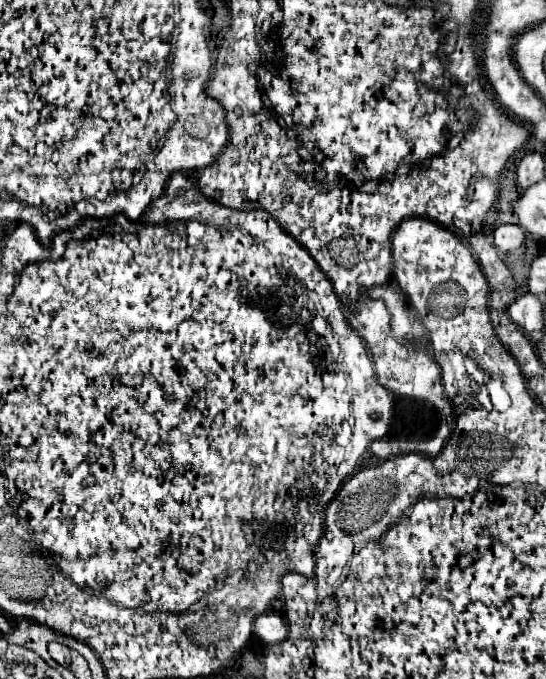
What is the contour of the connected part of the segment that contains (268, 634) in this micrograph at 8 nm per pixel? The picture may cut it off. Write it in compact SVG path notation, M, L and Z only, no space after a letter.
M270 612L270 614L264 614L264 616L256 616L254 626L256 626L256 634L266 644L282 642L288 636L288 624L286 624L282 614Z

